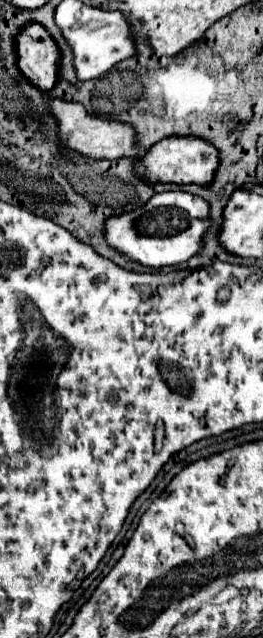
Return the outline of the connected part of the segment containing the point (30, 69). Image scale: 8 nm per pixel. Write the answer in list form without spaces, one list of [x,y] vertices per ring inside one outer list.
[[[30,23],[16,39],[18,67],[20,71],[42,91],[50,91],[58,83],[60,73],[60,51],[50,33]]]

